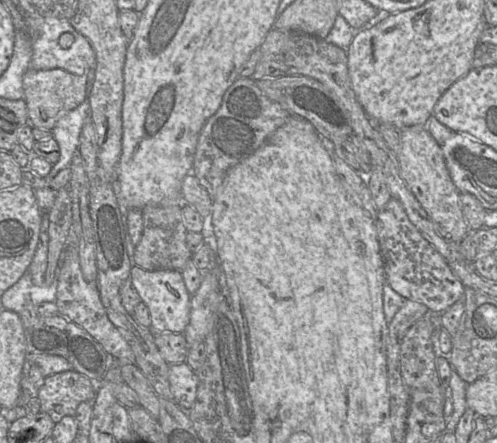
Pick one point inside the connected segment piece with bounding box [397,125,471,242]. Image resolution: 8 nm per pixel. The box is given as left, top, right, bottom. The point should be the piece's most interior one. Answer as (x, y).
(422, 165)

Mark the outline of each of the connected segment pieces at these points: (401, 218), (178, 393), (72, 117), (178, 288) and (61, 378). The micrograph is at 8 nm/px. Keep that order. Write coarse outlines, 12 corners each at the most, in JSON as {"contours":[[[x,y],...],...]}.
{"contours":[[[391,198],[375,227],[385,282],[444,312],[465,287]],[[185,363],[170,365],[174,401],[192,408],[198,387],[196,373]],[[86,98],[56,122],[60,158],[46,177],[70,166],[88,118]],[[133,265],[130,280],[154,333],[183,333],[190,299],[181,272]],[[74,370],[45,377],[40,411],[56,424],[93,401],[96,383]]]}

